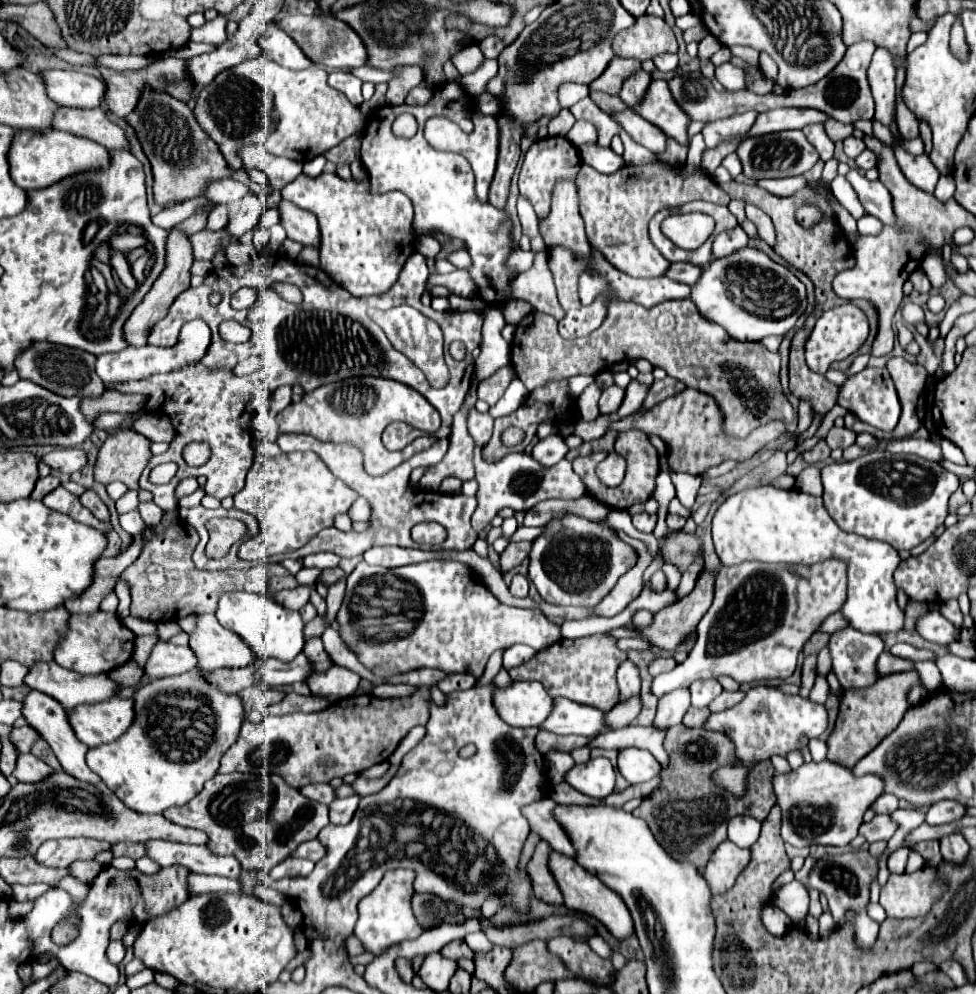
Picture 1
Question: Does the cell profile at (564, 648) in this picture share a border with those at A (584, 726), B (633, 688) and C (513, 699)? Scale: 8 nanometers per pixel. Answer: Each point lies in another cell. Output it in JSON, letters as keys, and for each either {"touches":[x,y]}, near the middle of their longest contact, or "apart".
{"A":{"touches":[580,703]},"B":{"touches":[616,680]},"C":{"touches":[539,682]}}

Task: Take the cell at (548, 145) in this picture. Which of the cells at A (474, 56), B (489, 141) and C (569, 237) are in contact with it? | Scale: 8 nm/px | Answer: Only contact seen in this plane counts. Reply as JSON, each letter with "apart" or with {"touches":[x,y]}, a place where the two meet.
{"A":"apart","B":"apart","C":{"touches":[552,194]}}

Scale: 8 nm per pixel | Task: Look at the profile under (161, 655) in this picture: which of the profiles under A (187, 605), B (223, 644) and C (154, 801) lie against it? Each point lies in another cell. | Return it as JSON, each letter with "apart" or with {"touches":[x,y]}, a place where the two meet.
{"A":"apart","B":{"touches":[194,653]},"C":{"touches":[174,675]}}

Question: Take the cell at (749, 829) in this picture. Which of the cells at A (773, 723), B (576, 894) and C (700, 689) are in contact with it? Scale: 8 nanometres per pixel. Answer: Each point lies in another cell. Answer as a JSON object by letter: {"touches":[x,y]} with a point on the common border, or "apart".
{"A":"apart","B":"apart","C":"apart"}

